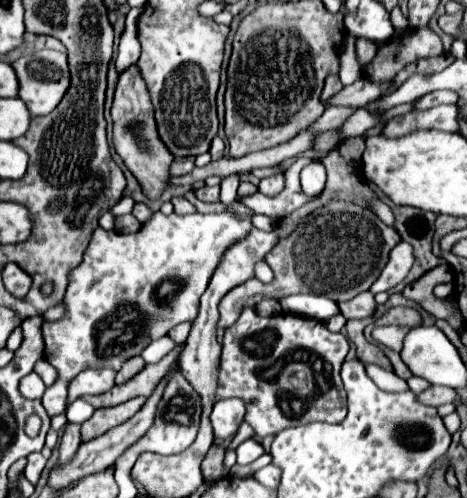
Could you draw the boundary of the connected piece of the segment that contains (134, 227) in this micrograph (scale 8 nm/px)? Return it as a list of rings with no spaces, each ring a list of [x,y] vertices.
[[[126,214],[126,216],[118,216],[114,220],[114,230],[116,232],[124,232],[124,234],[132,234],[132,232],[138,232],[140,228],[140,222],[132,216],[132,214]]]

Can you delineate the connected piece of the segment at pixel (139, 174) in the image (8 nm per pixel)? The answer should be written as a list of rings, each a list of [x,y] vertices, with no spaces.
[[[136,64],[128,66],[118,78],[114,104],[112,104],[112,122],[114,122],[112,142],[118,156],[124,160],[128,170],[140,182],[146,198],[158,200],[170,184],[170,164],[174,162],[174,156],[172,152],[168,152],[166,144],[160,140],[154,112],[152,112],[152,100],[148,96],[148,86],[144,84],[144,78],[140,76],[140,70],[136,68]]]

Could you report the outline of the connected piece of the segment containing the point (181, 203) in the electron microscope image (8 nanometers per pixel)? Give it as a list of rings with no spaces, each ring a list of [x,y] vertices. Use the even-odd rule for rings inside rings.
[[[182,196],[172,198],[170,202],[174,204],[174,212],[176,212],[176,214],[192,214],[192,212],[196,212],[196,208],[194,208],[186,198],[182,198]]]

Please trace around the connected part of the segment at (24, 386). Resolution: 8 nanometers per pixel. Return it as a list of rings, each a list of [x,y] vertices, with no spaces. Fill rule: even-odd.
[[[32,372],[32,376],[24,376],[20,380],[20,394],[28,400],[40,400],[44,390],[46,390],[46,384],[42,382],[42,378],[36,372]]]

